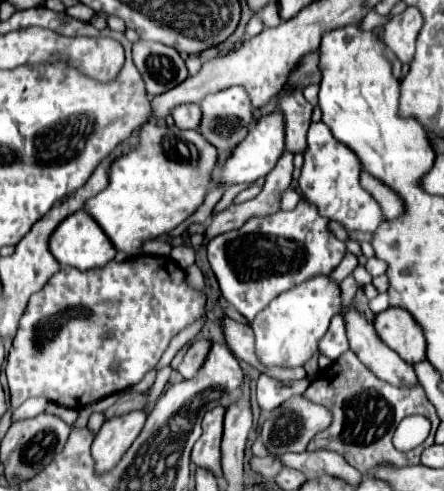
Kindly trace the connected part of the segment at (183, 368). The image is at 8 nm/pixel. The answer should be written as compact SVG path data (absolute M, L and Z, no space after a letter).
M205 339L205 341L195 341L193 347L187 351L187 355L183 357L181 365L179 365L179 373L189 379L197 373L197 369L201 369L201 365L205 363L205 357L209 355L209 345L211 341Z

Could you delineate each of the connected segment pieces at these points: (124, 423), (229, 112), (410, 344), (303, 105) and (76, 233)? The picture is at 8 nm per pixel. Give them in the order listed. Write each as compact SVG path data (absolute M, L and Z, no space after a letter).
M129 411L111 417L101 425L91 445L91 455L99 473L105 473L117 465L121 455L131 447L133 439L137 439L139 431L143 429L145 417L145 411Z
M229 87L225 91L219 91L219 93L205 97L201 103L201 109L203 109L203 119L199 125L199 133L211 145L215 145L219 151L235 147L239 141L243 141L249 127L251 127L251 121L253 121L253 115L251 115L253 107L251 107L251 101L249 101L243 87Z
M389 307L375 315L373 327L385 345L389 345L403 361L417 363L425 361L425 337L417 321L397 307Z
M283 91L277 109L285 115L285 149L289 149L289 153L303 153L307 149L307 129L313 107L301 91Z
M85 209L69 215L51 235L51 253L55 255L55 259L61 265L73 265L81 271L87 271L89 267L103 267L107 265L117 249L113 249L113 245L109 245L109 237L105 237L105 233L101 233L99 225L93 221L93 217L89 217L89 213L85 213Z

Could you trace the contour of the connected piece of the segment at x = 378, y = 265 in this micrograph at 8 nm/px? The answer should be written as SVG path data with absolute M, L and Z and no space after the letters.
M371 257L371 259L367 259L365 269L367 269L373 277L377 277L377 275L383 275L383 273L387 271L387 265L385 265L383 261L379 261L377 257Z

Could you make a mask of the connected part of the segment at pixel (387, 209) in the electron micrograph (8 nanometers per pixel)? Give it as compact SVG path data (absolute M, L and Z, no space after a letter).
M361 173L359 181L361 181L361 187L365 191L369 191L371 197L381 205L385 219L393 219L403 213L403 201L389 187L385 187L379 179L371 177L369 173Z

